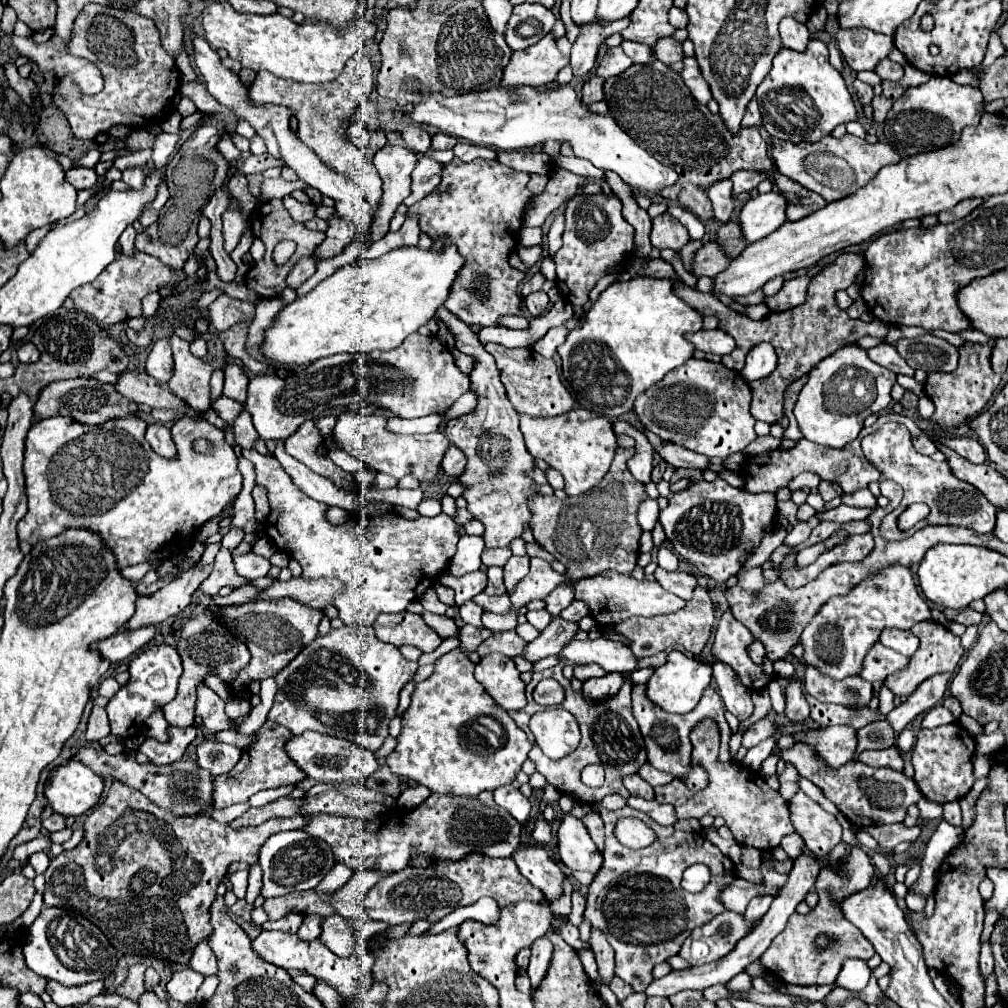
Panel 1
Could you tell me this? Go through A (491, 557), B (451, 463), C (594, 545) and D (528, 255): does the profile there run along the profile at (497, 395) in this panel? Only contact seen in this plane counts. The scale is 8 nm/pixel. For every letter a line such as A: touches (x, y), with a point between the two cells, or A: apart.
A: touches (497, 547)
B: touches (465, 458)
C: touches (529, 509)
D: apart

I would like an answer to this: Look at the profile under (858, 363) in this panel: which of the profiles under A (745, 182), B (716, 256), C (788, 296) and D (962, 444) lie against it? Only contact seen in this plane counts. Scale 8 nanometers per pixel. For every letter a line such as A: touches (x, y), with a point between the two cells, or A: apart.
A: apart
B: apart
C: apart
D: apart

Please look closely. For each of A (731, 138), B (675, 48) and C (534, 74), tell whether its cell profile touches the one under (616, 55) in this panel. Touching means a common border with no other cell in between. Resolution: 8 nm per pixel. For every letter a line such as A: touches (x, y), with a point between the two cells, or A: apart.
A: touches (621, 72)
B: apart
C: apart

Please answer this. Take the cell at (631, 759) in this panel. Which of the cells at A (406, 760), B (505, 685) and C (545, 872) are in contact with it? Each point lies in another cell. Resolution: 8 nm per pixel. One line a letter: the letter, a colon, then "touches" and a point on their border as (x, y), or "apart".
A: touches (523, 731)
B: touches (525, 704)
C: apart

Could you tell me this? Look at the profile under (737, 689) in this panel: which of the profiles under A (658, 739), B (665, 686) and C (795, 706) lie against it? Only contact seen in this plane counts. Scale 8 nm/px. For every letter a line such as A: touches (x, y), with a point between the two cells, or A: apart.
A: touches (720, 696)
B: touches (712, 674)
C: apart

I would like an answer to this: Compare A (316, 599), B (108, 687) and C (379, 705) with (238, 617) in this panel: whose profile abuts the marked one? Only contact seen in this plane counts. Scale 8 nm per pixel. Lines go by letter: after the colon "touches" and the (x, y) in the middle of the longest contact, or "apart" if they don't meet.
A: touches (291, 599)
B: apart
C: touches (295, 656)

